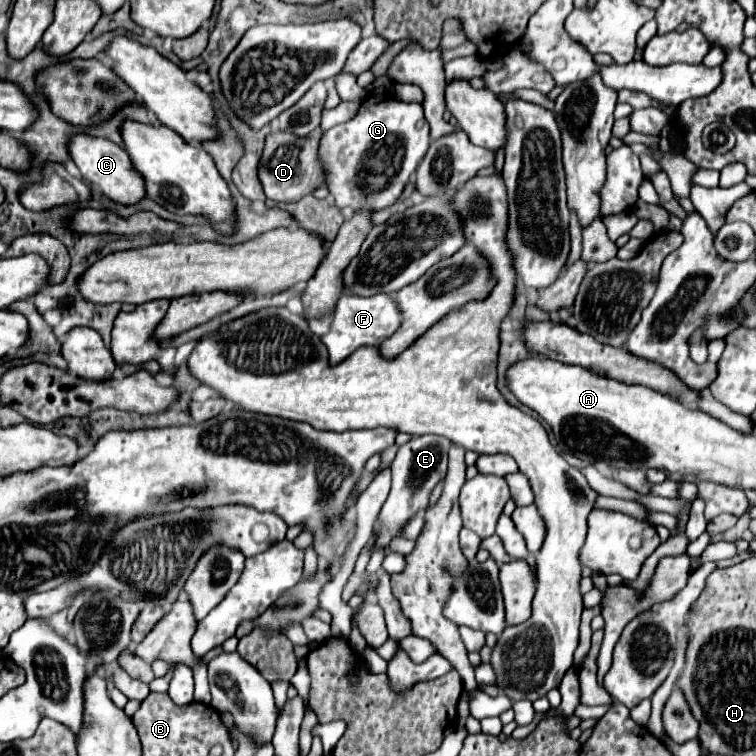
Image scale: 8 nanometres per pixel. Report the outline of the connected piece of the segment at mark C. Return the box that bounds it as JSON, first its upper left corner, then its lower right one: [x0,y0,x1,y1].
[69,134,147,206]

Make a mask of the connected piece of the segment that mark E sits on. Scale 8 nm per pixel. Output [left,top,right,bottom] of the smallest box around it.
[371,434,451,552]

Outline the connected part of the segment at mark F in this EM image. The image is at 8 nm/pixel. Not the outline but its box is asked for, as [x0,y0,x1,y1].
[321,294,399,366]

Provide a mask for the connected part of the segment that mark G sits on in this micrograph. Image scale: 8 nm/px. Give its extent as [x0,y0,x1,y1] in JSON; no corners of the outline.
[319,94,429,212]

